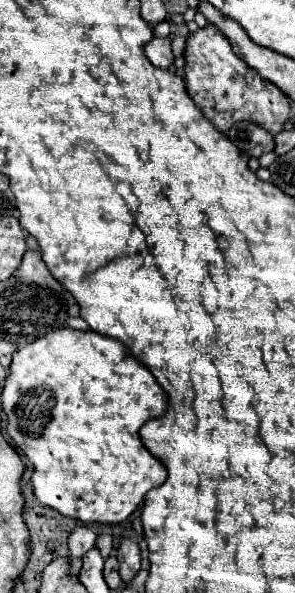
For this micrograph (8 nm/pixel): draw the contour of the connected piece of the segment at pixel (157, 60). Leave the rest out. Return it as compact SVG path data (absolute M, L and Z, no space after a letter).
M153 38L145 46L145 54L151 60L153 66L169 68L173 64L173 52L171 52L171 38Z

